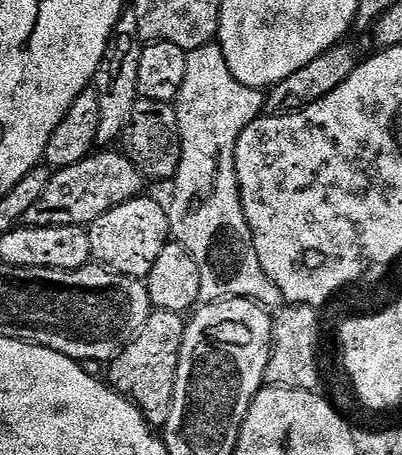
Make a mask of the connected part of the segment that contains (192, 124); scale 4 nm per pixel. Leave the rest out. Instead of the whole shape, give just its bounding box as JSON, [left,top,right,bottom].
[166,41,285,308]

